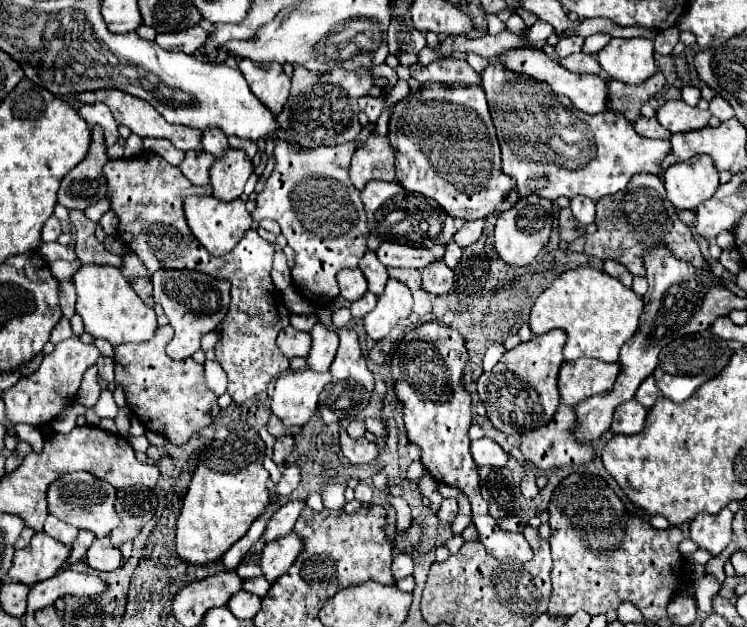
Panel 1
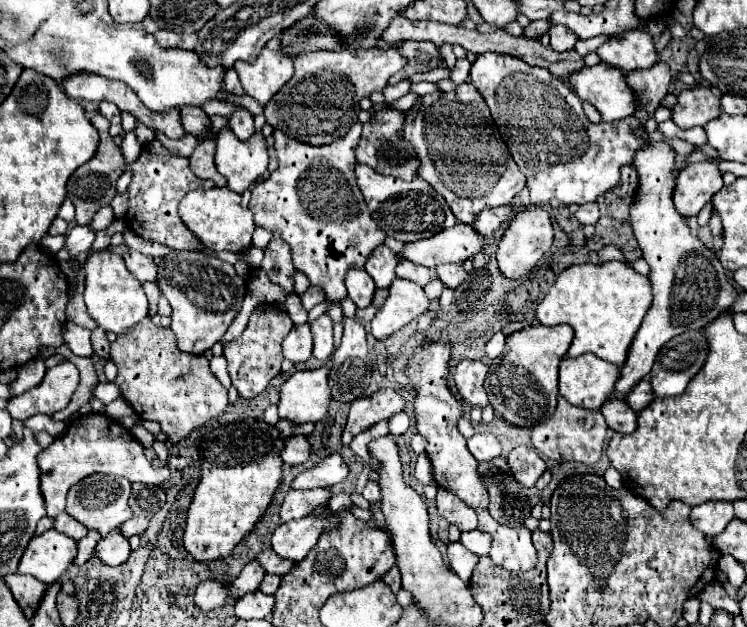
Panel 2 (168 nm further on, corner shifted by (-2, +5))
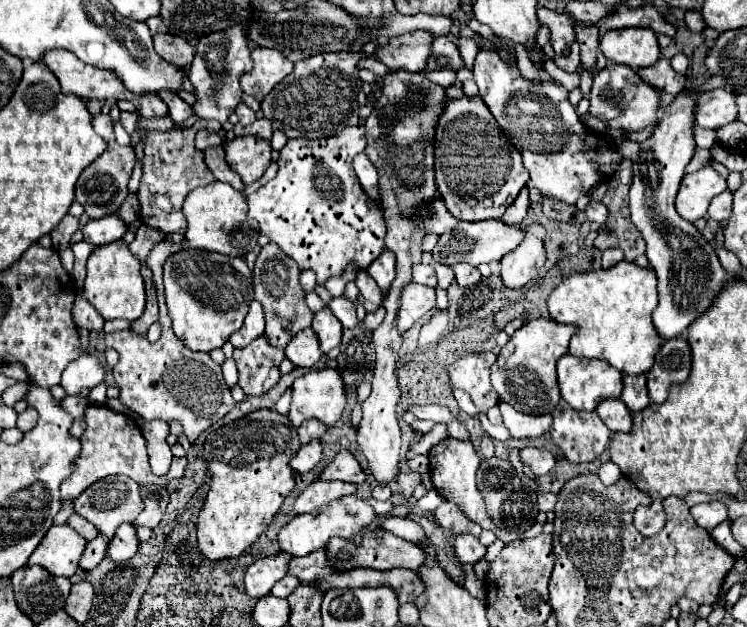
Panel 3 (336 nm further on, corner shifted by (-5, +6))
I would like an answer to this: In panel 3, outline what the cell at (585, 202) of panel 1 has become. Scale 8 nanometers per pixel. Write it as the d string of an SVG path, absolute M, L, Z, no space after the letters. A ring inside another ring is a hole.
M589 201L585 209L585 217L595 225L603 225L607 219L607 207L601 201Z

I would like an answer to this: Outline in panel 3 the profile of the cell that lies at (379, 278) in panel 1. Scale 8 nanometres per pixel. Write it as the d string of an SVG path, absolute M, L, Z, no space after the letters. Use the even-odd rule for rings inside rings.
M383 249L383 253L379 255L379 259L375 259L371 263L371 267L367 269L367 273L377 281L377 285L381 287L381 291L387 291L395 279L395 255L393 251Z

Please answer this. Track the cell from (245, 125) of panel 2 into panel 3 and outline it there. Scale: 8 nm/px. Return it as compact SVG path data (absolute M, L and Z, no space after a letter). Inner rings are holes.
M239 103L237 105L237 109L235 109L235 113L237 113L237 117L239 117L239 123L243 125L243 127L247 127L247 125L251 125L257 117L255 117L255 113L245 105L245 103Z

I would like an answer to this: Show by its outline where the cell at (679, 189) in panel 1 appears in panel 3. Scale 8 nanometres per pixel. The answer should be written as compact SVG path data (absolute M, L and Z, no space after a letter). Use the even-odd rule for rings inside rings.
M701 167L699 171L689 173L683 177L677 193L677 213L693 223L707 213L711 199L725 189L727 181L713 167Z

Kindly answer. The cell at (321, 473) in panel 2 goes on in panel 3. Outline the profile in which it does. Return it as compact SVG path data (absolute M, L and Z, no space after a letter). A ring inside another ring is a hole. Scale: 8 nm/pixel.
M347 449L339 451L335 455L335 459L317 477L317 481L333 481L333 479L347 481L347 483L357 483L357 485L365 481L363 469L359 467L357 459Z

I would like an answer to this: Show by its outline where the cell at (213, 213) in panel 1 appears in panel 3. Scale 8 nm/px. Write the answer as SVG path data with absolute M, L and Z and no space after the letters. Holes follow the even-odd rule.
M213 181L207 187L193 189L183 203L183 215L189 223L185 233L189 247L233 257L245 257L257 245L259 223L247 215L247 201L243 193L233 189L229 183Z

